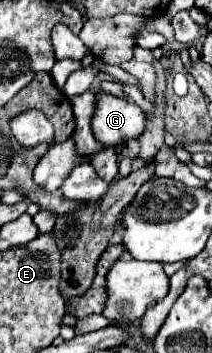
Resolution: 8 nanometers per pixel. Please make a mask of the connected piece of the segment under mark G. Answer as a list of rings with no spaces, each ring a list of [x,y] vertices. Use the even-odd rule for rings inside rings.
[[[99,91],[93,115],[93,133],[101,145],[119,153],[127,139],[139,139],[143,135],[145,123],[147,117],[137,103]]]

